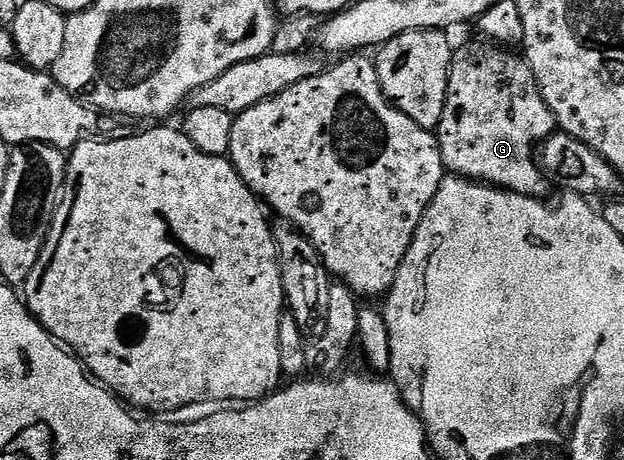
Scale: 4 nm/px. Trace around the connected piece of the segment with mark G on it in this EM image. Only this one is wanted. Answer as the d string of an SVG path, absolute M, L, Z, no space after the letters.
M493 41L481 42L470 43L459 51L457 48L450 60L444 117L436 129L445 170L464 179L500 187L504 191L535 197L545 196L547 176L536 162L536 148L549 135L555 134L552 109L548 109L532 69L521 54L513 55L510 52L513 50Z

